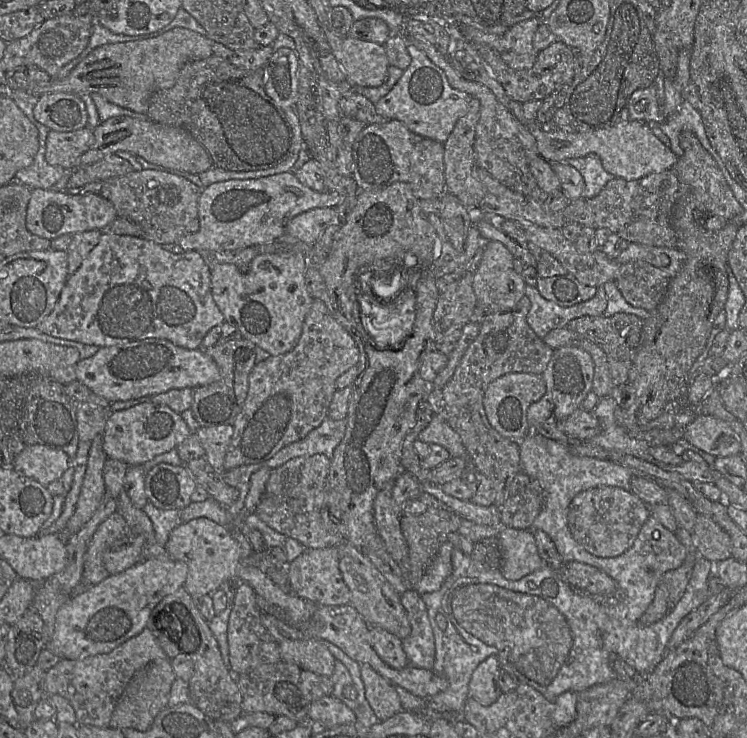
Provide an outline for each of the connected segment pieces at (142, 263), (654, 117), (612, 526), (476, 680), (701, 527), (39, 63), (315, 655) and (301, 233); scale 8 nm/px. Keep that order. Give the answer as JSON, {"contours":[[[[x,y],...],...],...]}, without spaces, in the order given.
{"contours":[[[[103,231],[98,244],[82,262],[79,269],[68,277],[59,299],[52,312],[35,328],[40,332],[65,340],[76,341],[85,345],[94,345],[98,348],[110,347],[118,344],[130,344],[146,339],[164,339],[176,346],[196,350],[201,349],[201,343],[206,334],[214,327],[225,322],[223,314],[220,312],[213,300],[211,293],[211,270],[204,263],[197,251],[185,251],[182,254],[173,254],[165,251],[162,247],[152,241],[142,237],[128,235],[116,235],[109,231]]],[[[655,83],[648,88],[636,90],[627,104],[630,121],[662,123],[666,117],[657,101]]],[[[599,486],[573,498],[567,519],[573,538],[589,553],[598,557],[616,557],[633,545],[650,515],[650,508],[630,490]]],[[[491,655],[474,670],[469,682],[469,697],[483,706],[494,703],[501,695],[499,673],[501,666],[496,656]]],[[[698,514],[693,529],[697,554],[712,562],[731,557],[729,535],[710,517]]],[[[74,13],[46,19],[27,36],[7,43],[2,58],[4,70],[10,74],[20,66],[35,65],[56,78],[59,71],[87,47],[93,24],[93,17]]],[[[304,638],[279,642],[281,659],[304,670],[331,676],[336,659],[322,639]]],[[[314,208],[294,217],[275,241],[312,246],[333,223],[341,223],[337,208]]]]}

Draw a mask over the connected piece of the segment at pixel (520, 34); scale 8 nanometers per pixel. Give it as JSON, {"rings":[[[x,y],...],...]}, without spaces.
{"rings":[[[539,16],[519,22],[504,34],[503,61],[512,69],[528,70],[536,62],[538,52],[533,47],[536,30],[542,23]]]}

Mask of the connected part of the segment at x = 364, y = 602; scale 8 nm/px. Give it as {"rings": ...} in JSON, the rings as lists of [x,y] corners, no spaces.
{"rings":[[[348,541],[337,546],[339,569],[350,590],[352,605],[370,626],[379,626],[394,634],[401,640],[411,633],[411,625],[405,608],[401,604],[400,595],[378,571],[371,560],[357,547]]]}

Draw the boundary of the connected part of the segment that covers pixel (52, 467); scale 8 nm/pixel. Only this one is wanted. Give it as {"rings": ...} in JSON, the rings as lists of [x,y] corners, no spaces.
{"rings":[[[33,444],[14,456],[12,467],[46,487],[49,483],[60,479],[70,466],[70,460],[62,450]]]}

